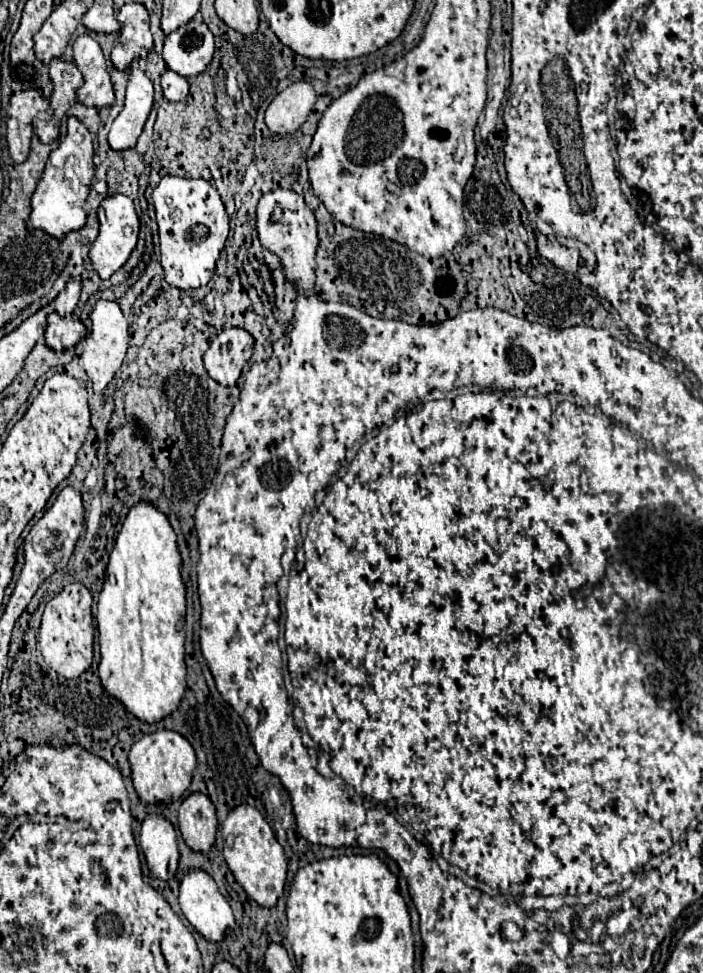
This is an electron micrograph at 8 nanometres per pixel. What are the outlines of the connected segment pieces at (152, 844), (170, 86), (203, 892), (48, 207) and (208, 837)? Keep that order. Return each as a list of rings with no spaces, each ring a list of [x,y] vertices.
[[[148,816],[142,822],[140,848],[144,852],[144,858],[148,858],[150,872],[158,880],[168,882],[170,878],[174,878],[178,870],[178,846],[176,832],[166,818]]]
[[[166,70],[162,74],[162,90],[164,90],[164,98],[168,100],[186,100],[188,96],[188,88],[190,88],[190,82],[188,78],[172,72],[172,70]]]
[[[190,870],[180,882],[180,908],[188,922],[210,942],[222,942],[234,930],[234,914],[228,900],[220,894],[216,882],[202,870]]]
[[[74,116],[68,118],[68,134],[66,138],[50,152],[42,178],[32,194],[32,212],[28,218],[30,230],[44,230],[56,240],[64,240],[64,236],[72,230],[80,230],[86,224],[84,202],[90,192],[90,184],[94,178],[94,146],[88,128]]]
[[[190,794],[178,810],[178,828],[190,850],[208,852],[218,828],[216,808],[204,794]]]

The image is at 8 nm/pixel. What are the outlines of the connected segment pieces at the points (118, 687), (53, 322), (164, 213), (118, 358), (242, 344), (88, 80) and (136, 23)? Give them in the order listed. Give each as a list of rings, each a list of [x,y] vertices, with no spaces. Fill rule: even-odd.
[[[136,504],[116,538],[116,546],[110,554],[106,568],[104,588],[98,600],[96,626],[100,632],[100,664],[98,676],[102,688],[114,696],[126,712],[142,722],[154,724],[170,716],[184,698],[186,690],[186,664],[184,664],[184,608],[186,588],[180,578],[180,552],[176,546],[176,534],[166,516],[152,504]]]
[[[56,312],[48,314],[48,328],[46,328],[46,344],[54,350],[66,350],[78,344],[86,336],[86,326],[80,320],[62,318]]]
[[[164,176],[160,184],[154,188],[152,200],[156,208],[156,222],[158,222],[158,234],[160,234],[160,262],[164,268],[166,282],[180,290],[206,286],[214,274],[216,262],[220,258],[220,252],[230,232],[228,214],[226,214],[226,208],[222,204],[218,190],[202,178],[188,180],[188,178],[178,178],[178,176]]]
[[[100,300],[94,306],[90,320],[92,320],[92,330],[88,332],[88,336],[84,340],[84,352],[82,352],[80,360],[82,360],[82,366],[88,374],[88,378],[92,380],[94,392],[102,392],[124,362],[124,356],[128,350],[128,322],[126,322],[120,306],[116,302],[106,302],[106,300]]]
[[[228,328],[212,340],[204,354],[204,368],[218,384],[234,386],[252,352],[254,338],[242,328]]]
[[[78,36],[74,40],[74,62],[84,76],[82,88],[78,88],[76,96],[82,104],[104,108],[114,104],[114,88],[110,82],[110,74],[106,70],[106,60],[100,44],[90,36]]]
[[[124,4],[118,12],[120,18],[120,34],[116,38],[116,46],[112,50],[112,64],[118,70],[128,70],[130,62],[140,56],[140,50],[152,48],[152,34],[150,34],[150,18],[146,8],[140,4]]]

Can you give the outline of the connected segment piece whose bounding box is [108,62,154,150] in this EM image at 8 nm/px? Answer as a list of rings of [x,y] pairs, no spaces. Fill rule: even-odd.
[[[132,62],[126,88],[126,104],[124,110],[116,116],[108,134],[108,144],[112,150],[126,150],[136,146],[142,126],[152,110],[152,98],[154,88],[150,78],[138,68],[138,62]]]

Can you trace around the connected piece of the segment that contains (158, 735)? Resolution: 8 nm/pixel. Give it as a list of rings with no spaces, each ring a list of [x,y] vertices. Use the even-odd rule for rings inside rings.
[[[158,730],[154,734],[148,734],[140,738],[130,754],[128,762],[132,768],[132,782],[138,798],[144,804],[156,806],[156,804],[166,804],[178,800],[190,786],[192,772],[196,768],[196,754],[186,738],[182,738],[176,732],[170,730]]]

